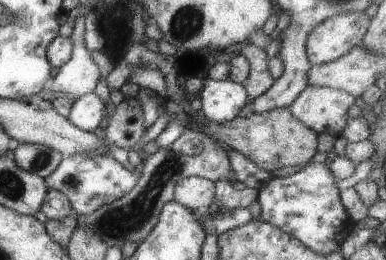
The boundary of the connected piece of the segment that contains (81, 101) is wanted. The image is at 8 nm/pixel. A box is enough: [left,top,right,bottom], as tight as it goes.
[67,92,104,133]

